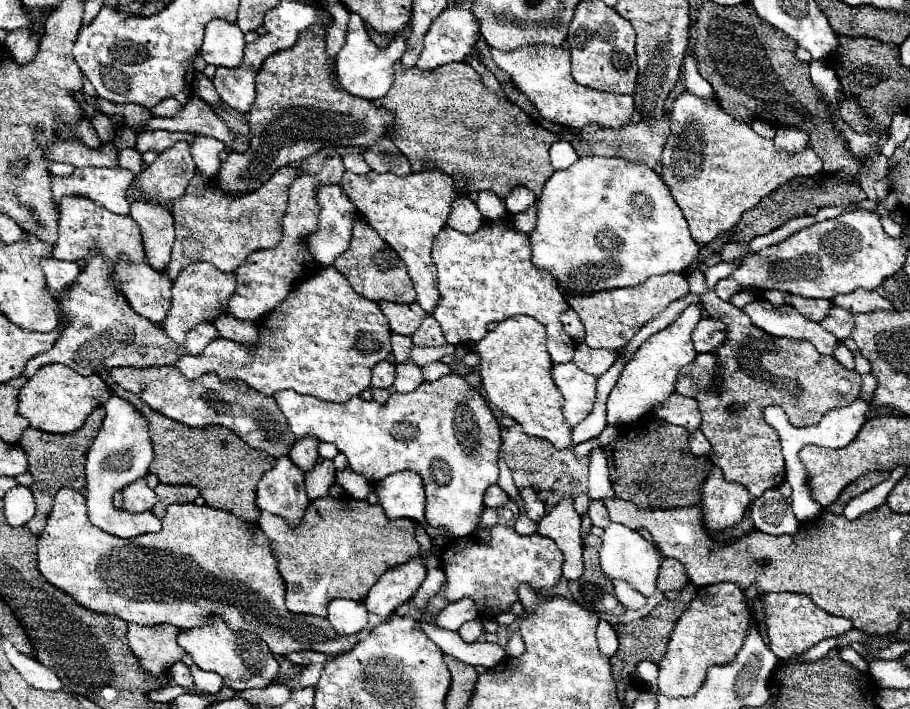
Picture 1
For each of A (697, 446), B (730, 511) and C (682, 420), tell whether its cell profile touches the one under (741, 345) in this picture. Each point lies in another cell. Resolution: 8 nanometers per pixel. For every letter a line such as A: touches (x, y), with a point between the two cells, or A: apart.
A: touches (706, 440)
B: touches (733, 482)
C: touches (699, 411)

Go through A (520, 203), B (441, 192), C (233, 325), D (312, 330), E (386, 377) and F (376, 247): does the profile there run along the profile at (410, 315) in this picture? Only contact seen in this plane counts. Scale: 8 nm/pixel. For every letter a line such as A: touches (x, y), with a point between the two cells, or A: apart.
A: apart
B: touches (422, 308)
C: apart
D: touches (384, 316)
E: apart
F: touches (395, 302)

